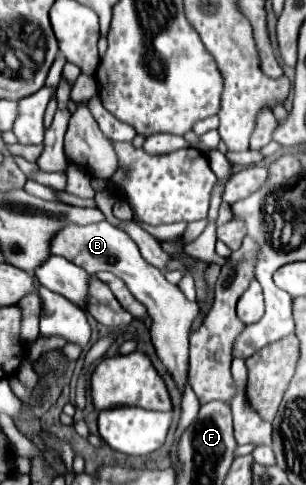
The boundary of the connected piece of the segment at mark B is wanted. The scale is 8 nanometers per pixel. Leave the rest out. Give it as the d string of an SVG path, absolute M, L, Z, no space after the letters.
M100 221L94 225L68 225L50 243L52 255L66 257L74 265L82 267L86 273L96 275L98 271L110 271L116 277L120 277L130 293L146 307L148 317L152 319L150 337L152 345L156 349L158 359L164 363L172 379L176 381L180 393L184 393L186 381L188 381L189 369L189 334L192 321L200 313L200 305L196 301L188 301L184 293L172 283L166 281L160 269L146 263L144 257L138 251L138 245L120 229L110 225L108 221Z

